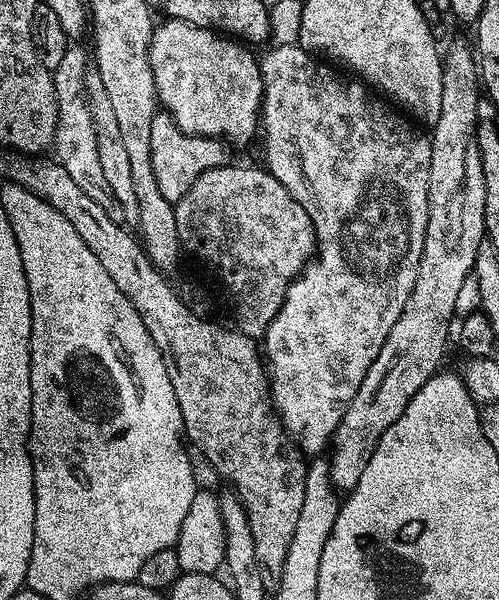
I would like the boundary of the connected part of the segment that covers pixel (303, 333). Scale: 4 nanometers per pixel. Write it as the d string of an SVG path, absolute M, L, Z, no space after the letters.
M300 44L273 45L266 51L265 57L260 58L260 62L263 99L261 100L259 137L260 140L265 140L263 165L272 177L279 179L279 183L287 187L287 191L301 204L303 211L307 211L317 240L313 260L289 284L289 290L285 292L285 298L275 319L271 319L265 331L263 360L267 366L269 399L273 402L273 412L280 419L285 432L289 434L302 454L321 455L326 452L327 446L332 442L333 432L339 427L351 399L355 399L355 391L359 391L359 383L363 383L363 375L367 375L367 367L375 363L375 355L379 355L379 347L383 347L387 335L391 335L391 327L395 327L395 319L403 315L403 307L407 307L407 295L411 295L411 287L415 287L415 275L419 271L419 259L423 255L423 239L429 210L431 147L426 134L416 133L408 125L410 122L400 112L394 111L380 96L370 92L360 80L352 76L340 77L333 70L332 64L308 53L306 49L301 48Z

